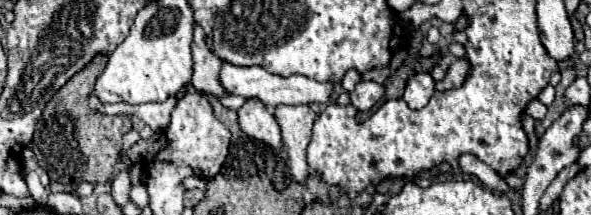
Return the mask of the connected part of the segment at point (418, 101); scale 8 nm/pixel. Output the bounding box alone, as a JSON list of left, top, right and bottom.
[403,72,435,110]

